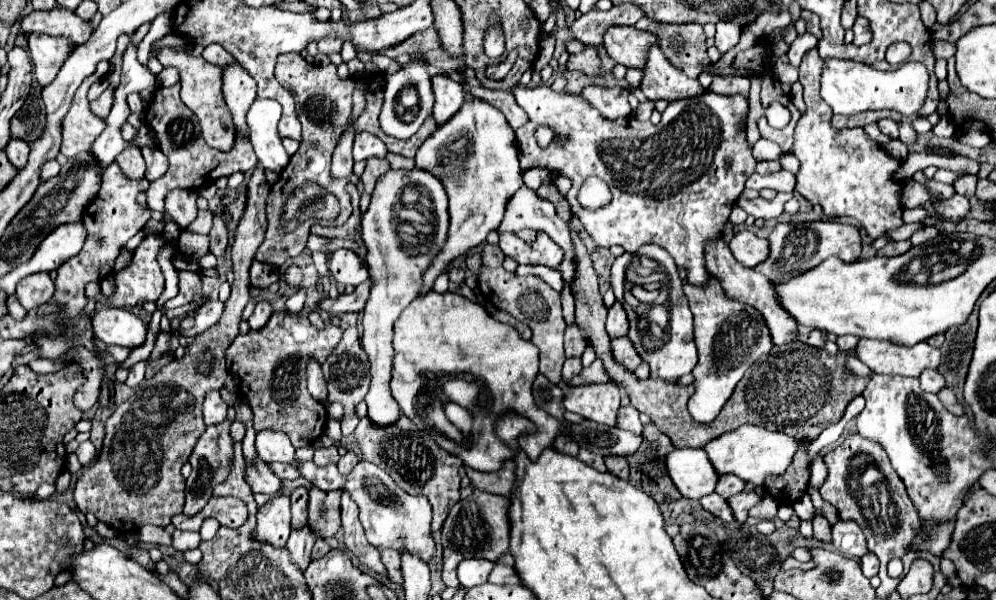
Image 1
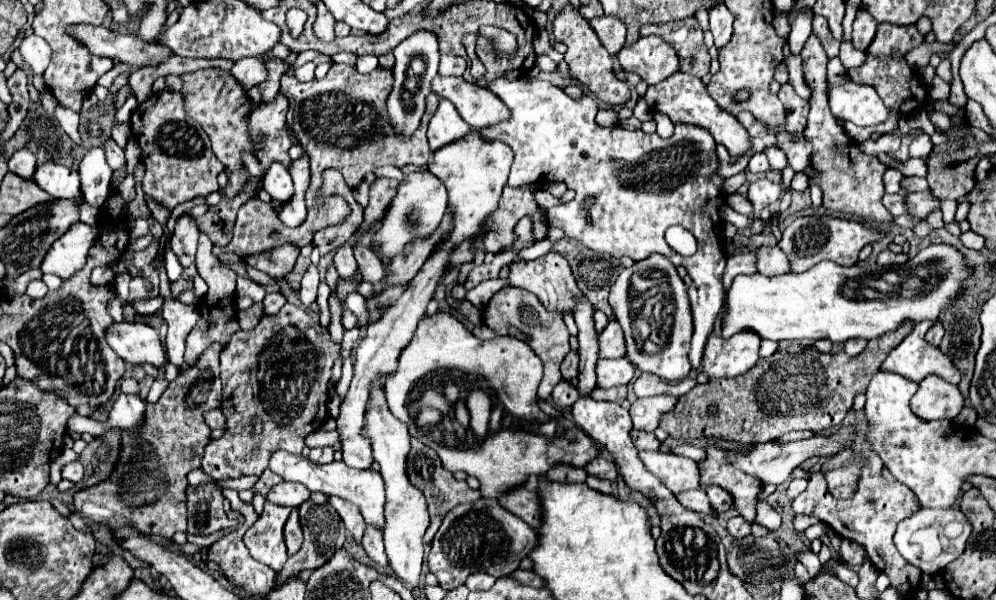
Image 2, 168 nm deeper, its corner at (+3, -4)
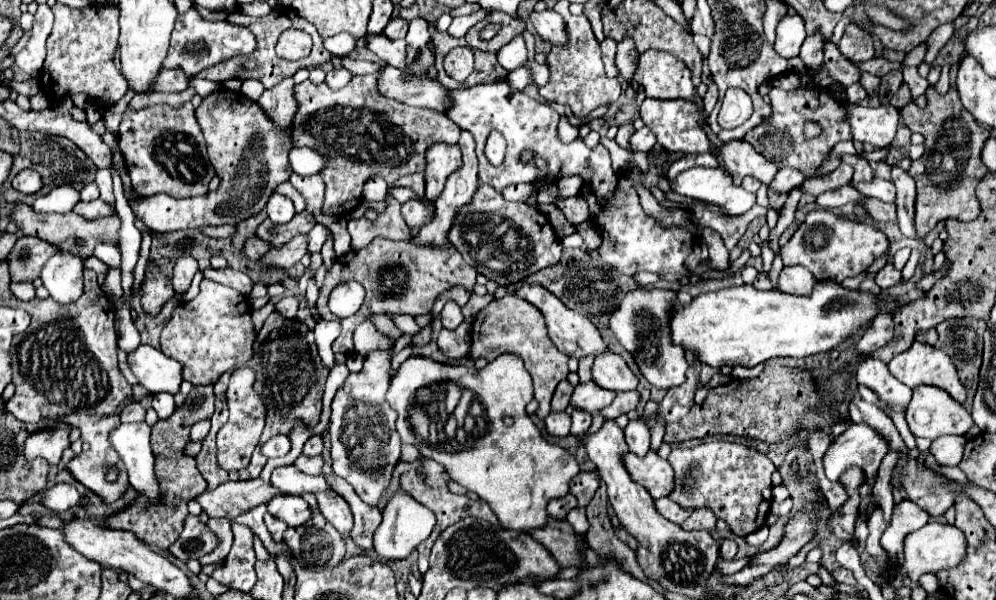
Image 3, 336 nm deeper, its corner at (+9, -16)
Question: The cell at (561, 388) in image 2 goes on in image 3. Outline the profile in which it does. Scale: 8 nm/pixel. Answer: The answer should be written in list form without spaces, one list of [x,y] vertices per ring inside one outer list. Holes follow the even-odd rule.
[[[550,412],[546,416],[546,430],[550,436],[566,436],[570,432],[570,416],[566,412]]]

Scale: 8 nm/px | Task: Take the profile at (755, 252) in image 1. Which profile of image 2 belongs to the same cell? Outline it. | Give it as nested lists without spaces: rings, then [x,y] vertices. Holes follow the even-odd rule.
[[[758,248],[758,272],[764,276],[776,276],[776,274],[786,274],[790,272],[790,260],[788,256],[778,248]]]

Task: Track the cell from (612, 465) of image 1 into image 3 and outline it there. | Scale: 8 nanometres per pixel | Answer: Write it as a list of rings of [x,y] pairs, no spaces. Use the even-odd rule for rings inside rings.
[[[580,472],[578,476],[572,478],[570,482],[570,492],[578,498],[578,506],[586,506],[594,492],[600,486],[600,476],[598,472]]]

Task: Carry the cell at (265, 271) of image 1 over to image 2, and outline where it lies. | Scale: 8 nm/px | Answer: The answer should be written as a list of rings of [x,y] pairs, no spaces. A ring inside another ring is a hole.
[[[282,244],[278,248],[246,256],[246,264],[278,280],[278,278],[284,278],[294,268],[298,254],[300,254],[300,248],[296,244]]]

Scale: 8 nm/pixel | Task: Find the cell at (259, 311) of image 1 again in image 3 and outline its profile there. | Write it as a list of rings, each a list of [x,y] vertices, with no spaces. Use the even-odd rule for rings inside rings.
[[[284,296],[282,300],[276,302],[276,312],[282,314],[284,318],[294,318],[298,310],[298,298],[294,296]]]

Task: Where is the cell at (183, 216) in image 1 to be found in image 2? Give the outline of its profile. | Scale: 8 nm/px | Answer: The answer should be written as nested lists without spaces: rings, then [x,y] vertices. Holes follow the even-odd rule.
[[[184,214],[176,220],[176,228],[174,228],[174,236],[170,240],[170,246],[172,246],[172,252],[178,256],[178,262],[182,264],[182,268],[188,268],[190,264],[194,264],[198,236],[200,236],[200,232],[196,228],[194,218]]]

